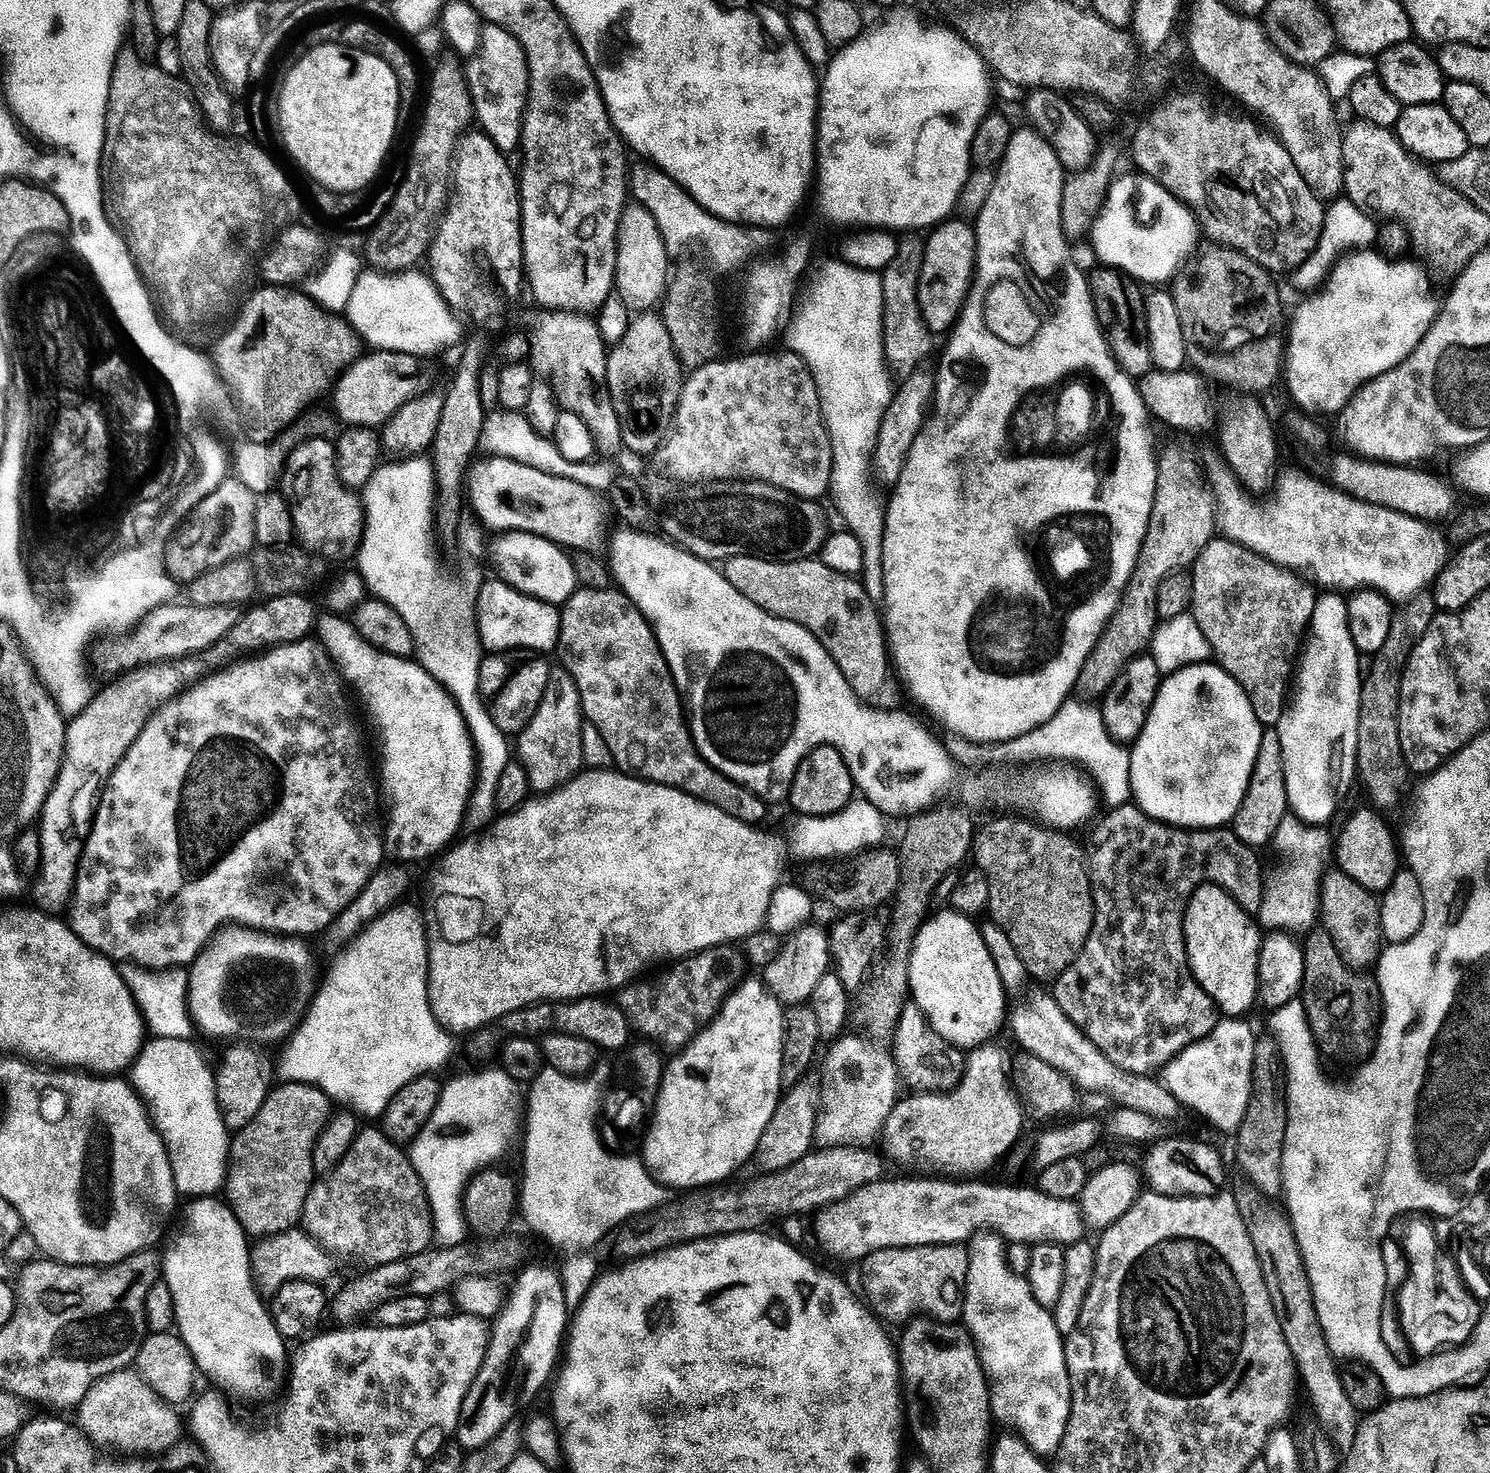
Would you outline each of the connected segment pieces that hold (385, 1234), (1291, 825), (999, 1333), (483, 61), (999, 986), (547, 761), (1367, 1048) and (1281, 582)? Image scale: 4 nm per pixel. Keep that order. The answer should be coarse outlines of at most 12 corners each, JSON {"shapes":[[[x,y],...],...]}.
{"shapes":[[[379,1127],[313,1183],[302,1228],[368,1268],[433,1247],[432,1208]],[[1297,818],[1278,826],[1292,868],[1265,891],[1258,920],[1280,934],[1307,933],[1334,840]],[[1003,1237],[967,1243],[963,1325],[991,1417],[1064,1440],[1064,1338]],[[485,23],[467,61],[472,111],[504,152],[521,140],[531,72],[523,46]],[[971,915],[928,918],[911,1003],[961,1050],[983,1048],[1010,1003]],[[553,667],[537,712],[514,744],[533,793],[585,767],[584,707]],[[1327,930],[1303,941],[1299,999],[1325,1061],[1376,1051],[1375,979],[1344,965]],[[1234,541],[1191,565],[1190,615],[1279,724],[1317,589]]]}

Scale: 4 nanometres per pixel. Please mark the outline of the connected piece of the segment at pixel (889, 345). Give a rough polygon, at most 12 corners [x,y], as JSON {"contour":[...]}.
{"contour":[[908,234],[880,276],[884,353],[901,374],[934,338],[919,304],[925,241]]}

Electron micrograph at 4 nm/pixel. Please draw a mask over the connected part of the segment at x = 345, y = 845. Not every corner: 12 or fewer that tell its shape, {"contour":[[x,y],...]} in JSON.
{"contour":[[315,643],[205,676],[99,793],[70,927],[145,970],[309,938],[386,860]]}

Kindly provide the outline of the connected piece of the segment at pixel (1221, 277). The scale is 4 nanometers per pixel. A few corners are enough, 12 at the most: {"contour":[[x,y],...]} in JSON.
{"contour":[[1208,246],[1170,293],[1189,345],[1232,353],[1274,332],[1273,273]]}

